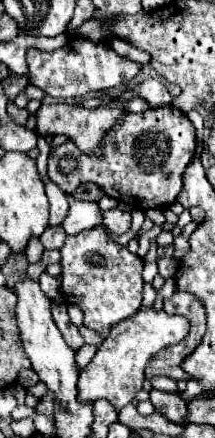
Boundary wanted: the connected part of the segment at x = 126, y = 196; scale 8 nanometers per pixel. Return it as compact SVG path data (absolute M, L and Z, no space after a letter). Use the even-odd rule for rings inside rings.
M173 106L149 108L141 114L127 112L125 116L121 116L121 120L117 120L117 124L109 128L105 140L101 140L101 156L91 154L89 158L85 158L85 154L77 150L71 140L57 146L55 152L51 150L49 154L47 174L67 194L71 194L83 182L93 182L107 196L115 198L117 202L125 202L135 210L163 208L177 200L183 188L181 174L195 156L195 148L195 126L181 110ZM63 156L73 156L79 162L73 174L65 176L59 172L57 164Z

